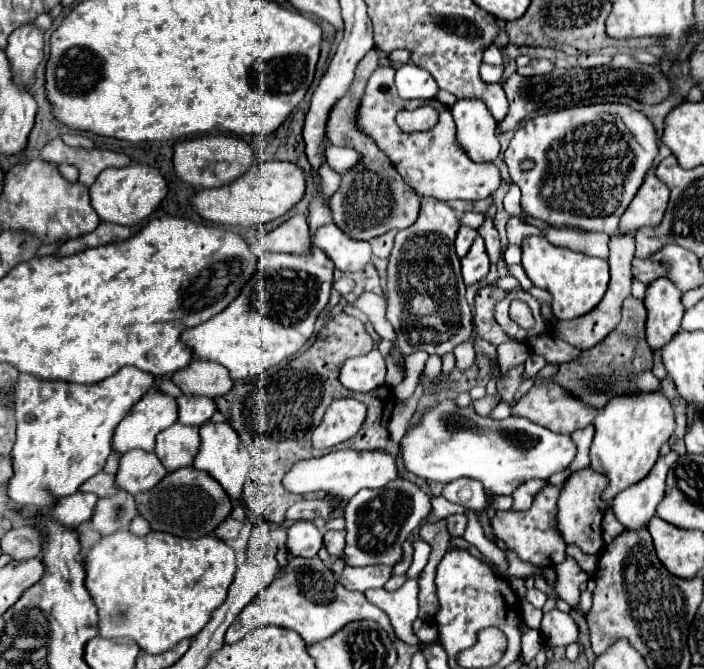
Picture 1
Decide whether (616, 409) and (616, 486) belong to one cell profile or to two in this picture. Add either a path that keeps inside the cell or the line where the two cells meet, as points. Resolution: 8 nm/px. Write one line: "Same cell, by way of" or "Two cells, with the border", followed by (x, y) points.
Same cell, by way of (618, 467), (615, 481)

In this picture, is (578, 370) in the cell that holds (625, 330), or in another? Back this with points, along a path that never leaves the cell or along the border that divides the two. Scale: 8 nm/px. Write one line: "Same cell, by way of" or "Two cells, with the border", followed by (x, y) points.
Same cell, by way of (607, 359)

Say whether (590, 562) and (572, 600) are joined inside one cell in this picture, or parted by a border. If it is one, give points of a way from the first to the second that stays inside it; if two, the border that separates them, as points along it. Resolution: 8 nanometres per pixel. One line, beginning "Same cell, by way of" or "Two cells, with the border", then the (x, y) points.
Two cells, with the border (567, 556), (572, 556), (574, 559), (576, 559), (576, 561), (580, 564), (580, 567), (584, 571), (587, 571), (588, 575), (592, 577)

